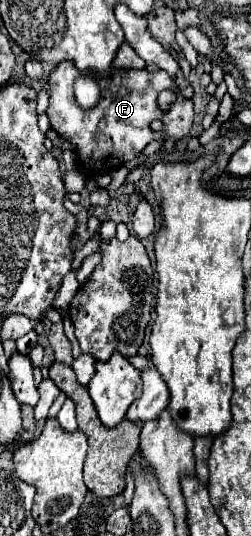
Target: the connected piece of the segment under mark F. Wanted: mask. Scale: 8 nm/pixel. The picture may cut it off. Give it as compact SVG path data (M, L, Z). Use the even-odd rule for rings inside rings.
M58 63L48 75L48 87L50 87L50 105L48 105L48 119L50 127L66 141L70 141L76 149L76 155L82 163L82 167L88 171L86 177L100 175L102 171L116 169L124 163L130 163L136 155L144 151L144 147L154 141L154 139L170 139L174 137L176 141L190 135L192 129L192 119L194 119L194 109L192 101L186 99L176 81L166 75L166 71L156 71L148 73L146 69L134 71L134 69L110 69L110 79L100 79L100 89L102 89L102 101L94 109L82 109L76 105L74 99L74 75L78 75L78 69L74 63ZM170 89L178 97L174 105L170 107L168 113L162 113L158 109L158 93ZM158 119L164 123L162 131L152 131L148 125Z

